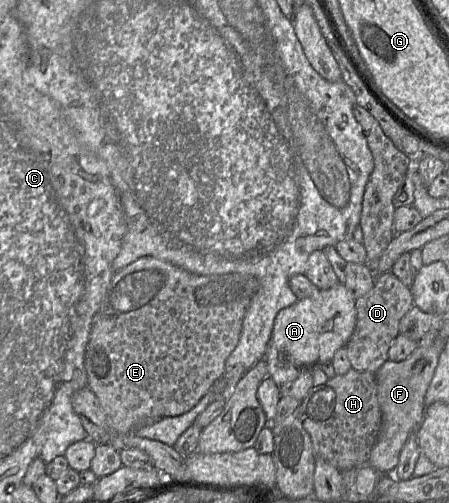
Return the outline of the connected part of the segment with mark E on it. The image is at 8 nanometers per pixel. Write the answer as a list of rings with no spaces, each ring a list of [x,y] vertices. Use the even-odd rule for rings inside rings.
[[[151,256],[141,257],[125,268],[115,272],[108,293],[95,315],[95,322],[85,353],[87,387],[96,395],[101,409],[113,431],[116,434],[129,434],[138,427],[146,426],[144,422],[147,420],[159,420],[165,417],[179,416],[195,407],[212,388],[213,384],[224,375],[226,371],[226,359],[238,344],[244,315],[258,289],[259,281],[249,274],[196,275]]]

